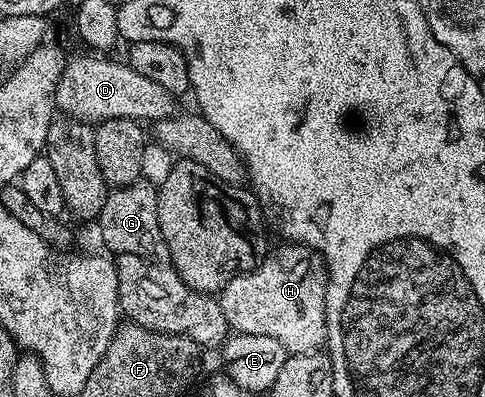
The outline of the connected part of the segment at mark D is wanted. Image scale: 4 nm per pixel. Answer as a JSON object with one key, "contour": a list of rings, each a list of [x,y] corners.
{"contour":[[[85,53],[82,59],[70,58],[57,87],[56,110],[70,119],[96,125],[109,118],[129,118],[138,121],[167,119],[174,114],[175,97],[155,81],[135,73],[128,62],[116,63],[113,57],[98,57]]]}

